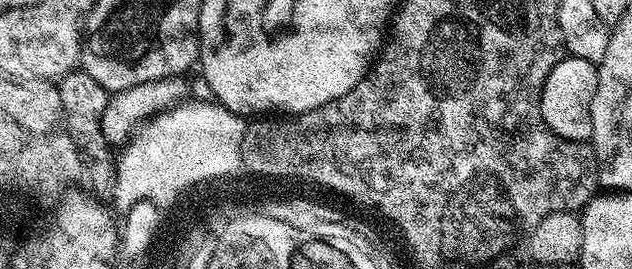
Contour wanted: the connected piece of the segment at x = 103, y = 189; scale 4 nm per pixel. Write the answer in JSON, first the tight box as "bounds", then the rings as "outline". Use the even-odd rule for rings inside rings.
{"bounds":[57,68,116,196],"outline":[[[78,68],[72,70],[64,78],[60,79],[57,86],[59,100],[63,104],[65,113],[65,124],[69,128],[69,135],[78,150],[82,159],[87,163],[87,178],[93,181],[92,193],[97,196],[112,195],[113,183],[116,180],[115,154],[103,136],[103,112],[107,108],[111,94],[98,84],[92,76],[87,76],[84,70]],[[113,153],[113,154],[112,154]]]}

